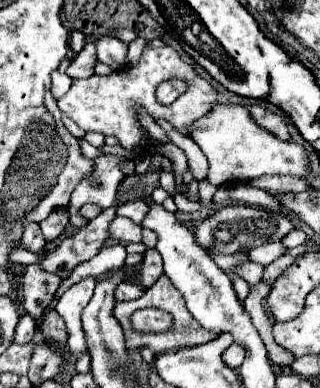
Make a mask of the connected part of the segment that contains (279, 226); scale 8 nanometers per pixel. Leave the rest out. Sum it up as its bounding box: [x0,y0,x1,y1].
[194,206,294,254]

